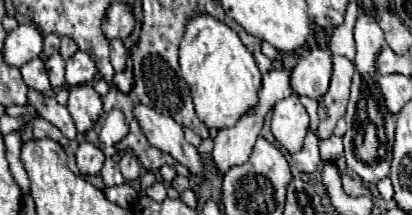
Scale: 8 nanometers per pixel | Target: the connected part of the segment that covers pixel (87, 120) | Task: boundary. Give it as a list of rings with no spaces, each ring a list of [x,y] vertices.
[[[81,84],[75,88],[69,88],[69,102],[67,108],[75,120],[77,132],[85,134],[89,130],[93,130],[99,114],[103,112],[103,104],[101,98],[95,94],[93,86],[89,84]]]

